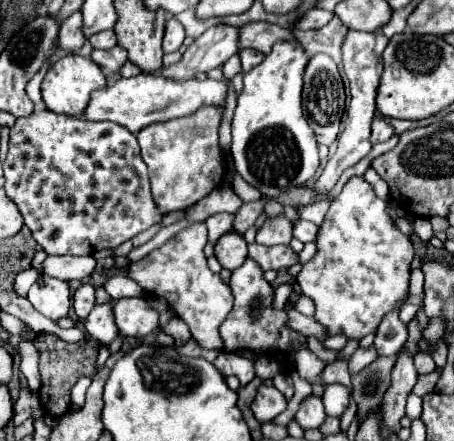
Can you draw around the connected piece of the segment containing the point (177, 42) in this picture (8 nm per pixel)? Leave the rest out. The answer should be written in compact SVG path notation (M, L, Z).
M174 17L166 21L166 33L164 33L164 43L162 43L162 49L164 53L172 53L172 51L178 51L184 43L184 27L180 21L176 21Z

